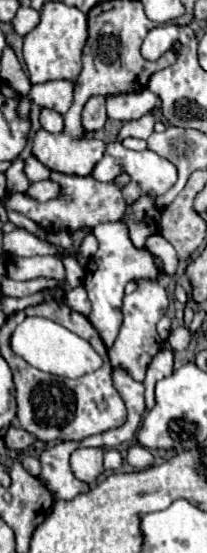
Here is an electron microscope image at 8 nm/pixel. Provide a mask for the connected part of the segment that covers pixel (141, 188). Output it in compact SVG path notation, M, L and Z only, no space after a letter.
M111 142L111 144L107 144L105 156L93 168L91 176L99 182L111 182L121 172L127 172L131 176L131 182L123 188L123 198L127 204L133 204L141 196L153 196L153 198L161 196L161 194L165 194L165 190L169 190L177 182L177 168L169 160L161 158L159 154L155 154L151 150L135 152L135 150L127 150L121 142Z

